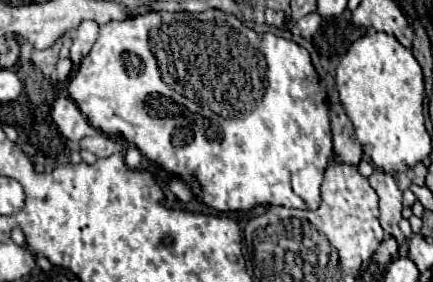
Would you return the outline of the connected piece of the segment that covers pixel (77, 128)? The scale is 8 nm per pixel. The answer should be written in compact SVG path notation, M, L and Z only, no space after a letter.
M68 97L56 99L52 107L52 119L58 125L60 133L70 141L80 141L84 137L96 135L98 131L90 125L90 121L82 115L82 111L76 107L76 103Z

